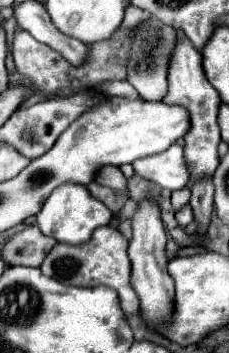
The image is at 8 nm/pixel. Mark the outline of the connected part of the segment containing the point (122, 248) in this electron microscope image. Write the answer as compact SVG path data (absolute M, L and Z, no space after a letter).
M99 227L95 229L93 237L89 243L83 245L67 245L67 243L59 243L51 249L49 257L45 257L41 271L47 277L53 277L65 285L77 285L77 287L95 287L95 285L105 285L111 287L119 293L119 301L121 301L121 309L125 313L125 317L135 315L139 311L139 301L137 295L133 293L131 287L131 261L127 257L127 245L129 241L123 237L123 233L115 227Z

